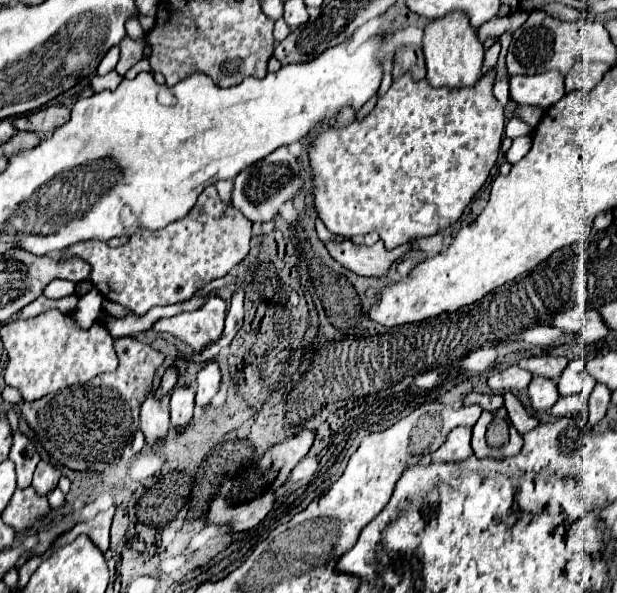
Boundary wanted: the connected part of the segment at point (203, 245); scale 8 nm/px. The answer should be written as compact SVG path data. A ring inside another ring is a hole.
M208 186L198 196L198 202L196 202L194 210L190 210L190 214L186 218L182 218L178 222L172 222L162 230L156 230L156 232L142 230L142 232L134 234L120 248L110 248L102 240L90 240L90 242L74 244L74 246L70 246L62 252L62 258L80 256L86 262L90 262L92 264L90 280L100 290L100 294L104 298L112 300L112 302L122 304L130 312L134 312L138 316L144 316L154 306L166 306L166 304L176 304L176 302L190 300L198 290L202 290L206 286L206 282L212 282L216 278L226 276L234 266L238 266L248 256L250 238L252 238L250 230L252 230L252 222L242 212L238 212L236 208L224 204L220 200L216 188Z

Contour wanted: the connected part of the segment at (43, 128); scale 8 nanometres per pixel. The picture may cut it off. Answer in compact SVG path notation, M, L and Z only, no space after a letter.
M48 106L42 108L38 112L26 114L26 116L18 116L12 120L12 124L18 130L28 130L28 132L38 132L38 134L48 134L54 132L56 128L60 128L62 124L66 124L70 120L70 110L66 106Z

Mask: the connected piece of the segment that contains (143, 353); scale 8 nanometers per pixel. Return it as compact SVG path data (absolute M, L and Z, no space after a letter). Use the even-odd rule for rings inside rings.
M118 338L114 346L120 358L120 366L110 374L92 378L88 384L70 386L34 402L22 400L18 390L12 386L2 390L2 400L18 406L22 418L28 422L44 450L58 466L66 466L78 472L104 472L106 466L112 466L122 456L124 448L132 440L132 426L138 426L140 406L152 390L152 378L162 366L164 354L148 344L138 342L136 338ZM110 428L120 428L114 432L122 434L110 438L106 432Z

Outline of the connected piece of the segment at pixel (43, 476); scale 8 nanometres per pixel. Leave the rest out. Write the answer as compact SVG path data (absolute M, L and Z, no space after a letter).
M40 462L36 466L36 472L34 472L34 480L32 480L32 486L36 490L38 496L48 496L48 492L52 492L56 486L58 486L58 480L60 480L60 472L50 466L48 462Z

